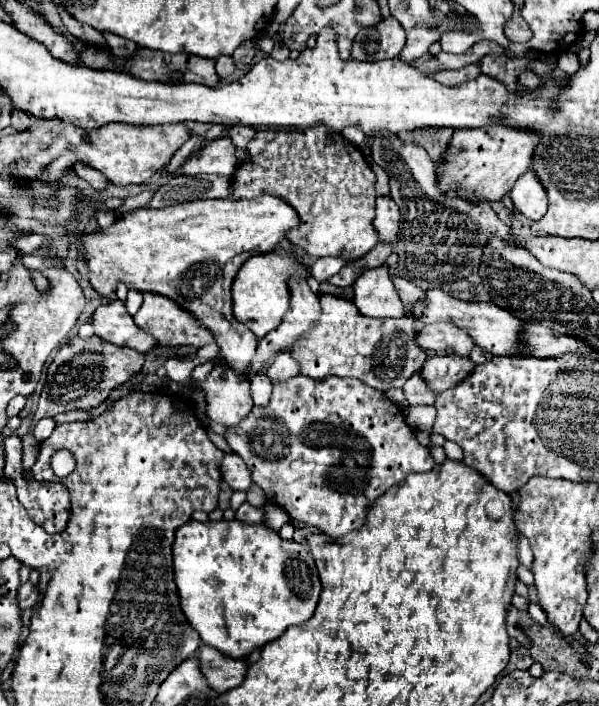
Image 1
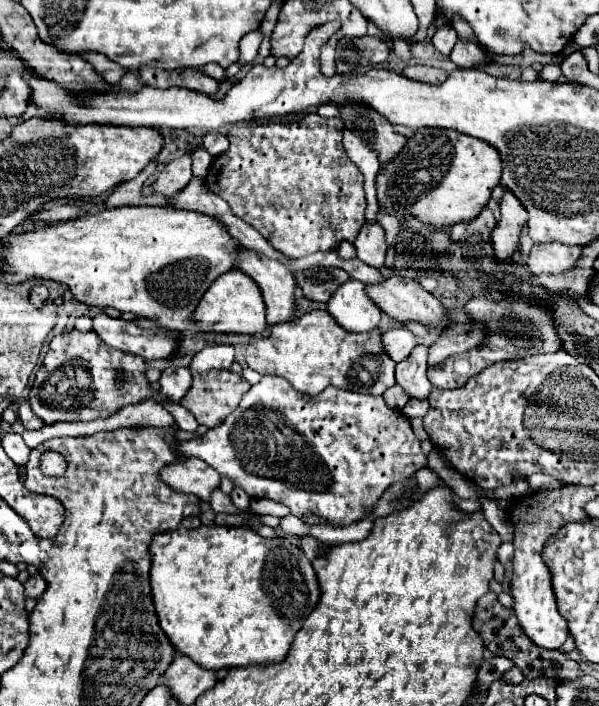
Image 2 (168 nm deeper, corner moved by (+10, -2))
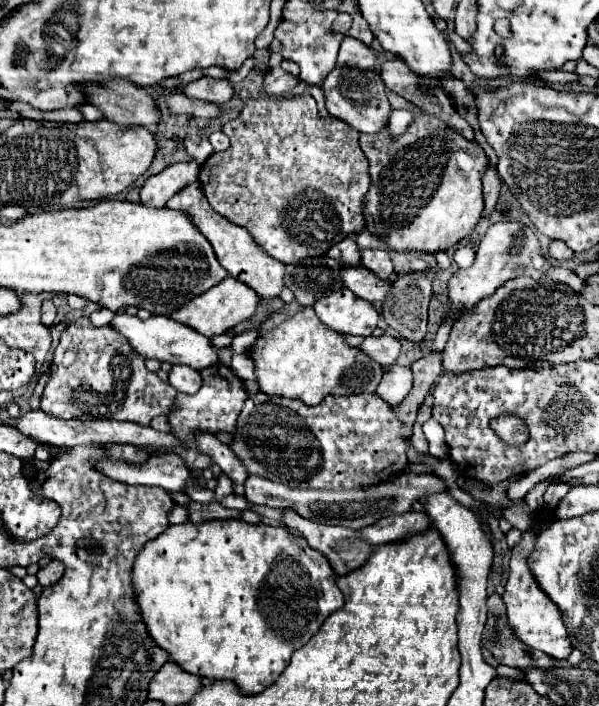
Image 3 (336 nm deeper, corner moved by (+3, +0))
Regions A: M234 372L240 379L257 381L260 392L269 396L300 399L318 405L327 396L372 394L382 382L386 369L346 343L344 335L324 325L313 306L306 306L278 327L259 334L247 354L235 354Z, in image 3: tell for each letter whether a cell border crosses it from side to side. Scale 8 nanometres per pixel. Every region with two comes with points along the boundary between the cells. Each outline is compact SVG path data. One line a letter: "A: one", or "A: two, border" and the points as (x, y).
A: two, border (247, 353), (255, 367), (257, 380)

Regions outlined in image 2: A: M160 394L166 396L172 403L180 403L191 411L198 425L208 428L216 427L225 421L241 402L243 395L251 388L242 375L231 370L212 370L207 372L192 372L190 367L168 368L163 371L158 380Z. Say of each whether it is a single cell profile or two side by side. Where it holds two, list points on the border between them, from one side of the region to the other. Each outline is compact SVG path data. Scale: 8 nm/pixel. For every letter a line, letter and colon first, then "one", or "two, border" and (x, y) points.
A: two, border (192, 372), (191, 386), (179, 400), (180, 402)

